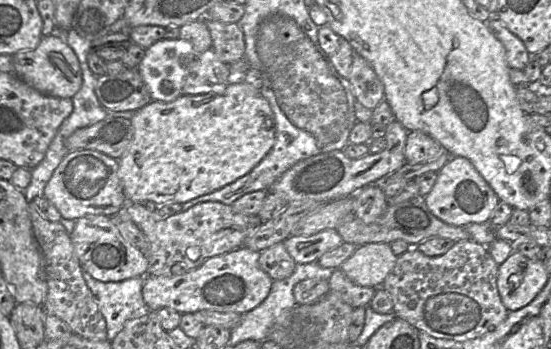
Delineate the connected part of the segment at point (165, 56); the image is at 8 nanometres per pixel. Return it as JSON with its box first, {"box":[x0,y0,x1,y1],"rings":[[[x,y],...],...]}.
{"box":[137,38,234,102],"rings":[[[163,38],[145,49],[137,70],[153,101],[172,102],[182,95],[222,92],[234,79],[229,65],[222,62],[212,48],[199,52],[186,40]]]}

